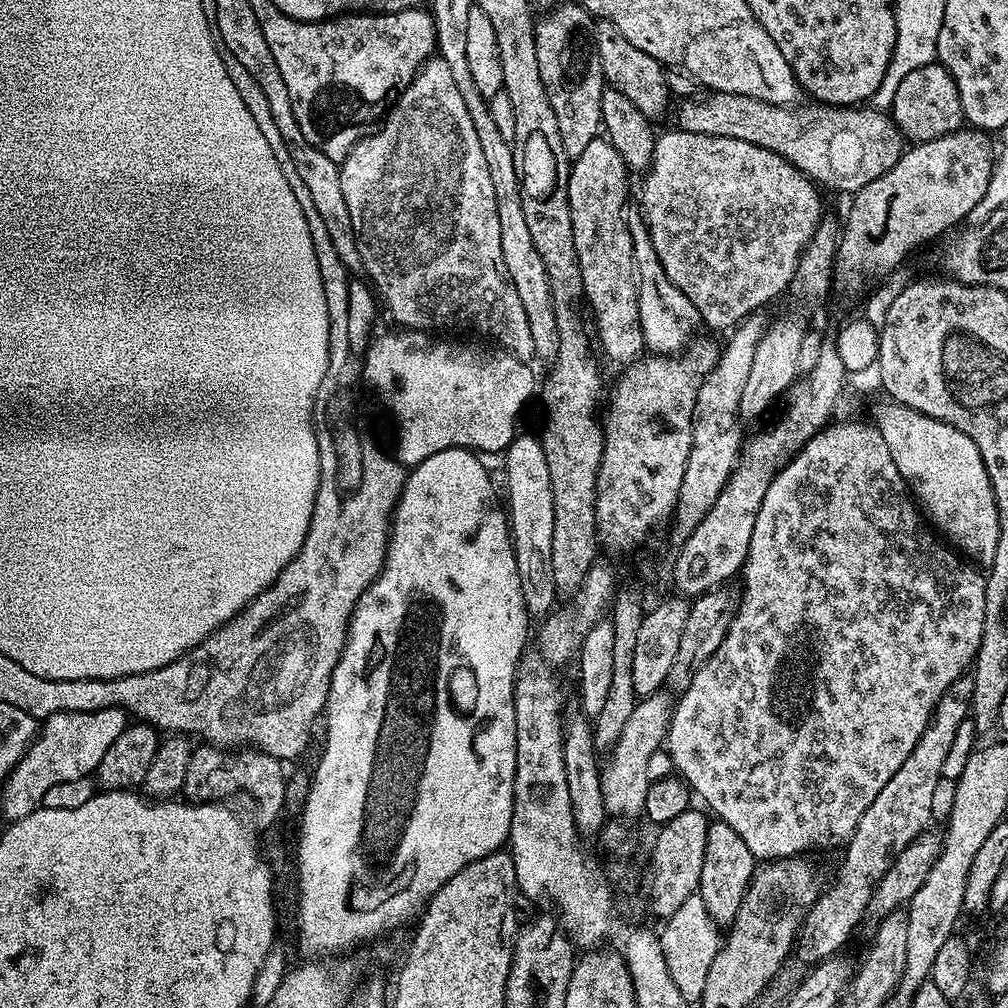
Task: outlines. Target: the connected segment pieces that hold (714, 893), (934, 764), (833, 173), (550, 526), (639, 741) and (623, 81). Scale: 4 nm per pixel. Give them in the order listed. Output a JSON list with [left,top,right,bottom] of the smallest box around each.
[[698,819,758,926],[798,678,972,965],[676,92,906,194],[504,435,554,568],[600,690,674,817],[594,19,670,118]]

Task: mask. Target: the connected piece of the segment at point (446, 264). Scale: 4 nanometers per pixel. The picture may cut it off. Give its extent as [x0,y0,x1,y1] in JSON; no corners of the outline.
[339,58,536,361]

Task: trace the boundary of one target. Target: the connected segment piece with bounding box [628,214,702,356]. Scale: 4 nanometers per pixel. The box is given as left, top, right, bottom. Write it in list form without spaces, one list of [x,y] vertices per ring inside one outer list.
[[[643,215],[628,216],[630,238],[634,242],[634,262],[636,263],[636,279],[638,281],[638,314],[644,335],[644,347],[649,353],[658,356],[680,354],[689,347],[690,341],[697,335],[696,327],[701,327],[702,321],[694,302],[666,278],[666,270],[662,270],[662,262],[658,262],[658,254],[652,245]]]

